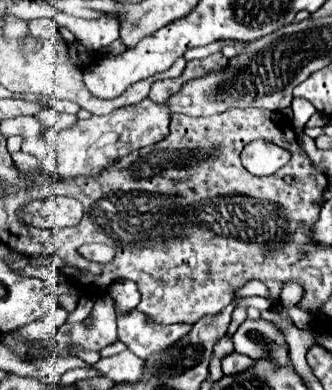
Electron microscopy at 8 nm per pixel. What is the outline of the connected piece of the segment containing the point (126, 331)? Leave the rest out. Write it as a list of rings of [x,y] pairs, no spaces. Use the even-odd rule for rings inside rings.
[[[139,310],[131,312],[131,316],[119,316],[119,340],[139,358],[147,358],[151,352],[161,352],[175,344],[175,340],[183,338],[191,324],[173,324],[173,326],[159,326],[147,316],[143,316]]]

